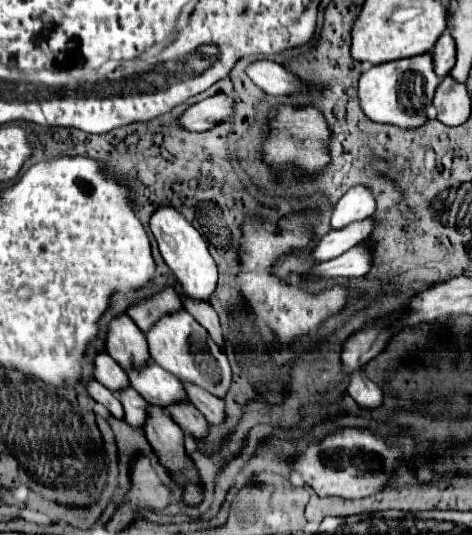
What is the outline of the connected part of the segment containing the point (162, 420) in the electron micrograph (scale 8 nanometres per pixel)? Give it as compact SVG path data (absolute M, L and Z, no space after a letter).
M147 404L147 420L145 420L145 436L149 444L155 448L161 464L173 474L185 474L187 484L183 484L183 494L187 504L197 504L201 500L201 486L197 484L197 472L193 462L185 454L183 448L183 430L179 424L167 416L165 408L155 404Z

